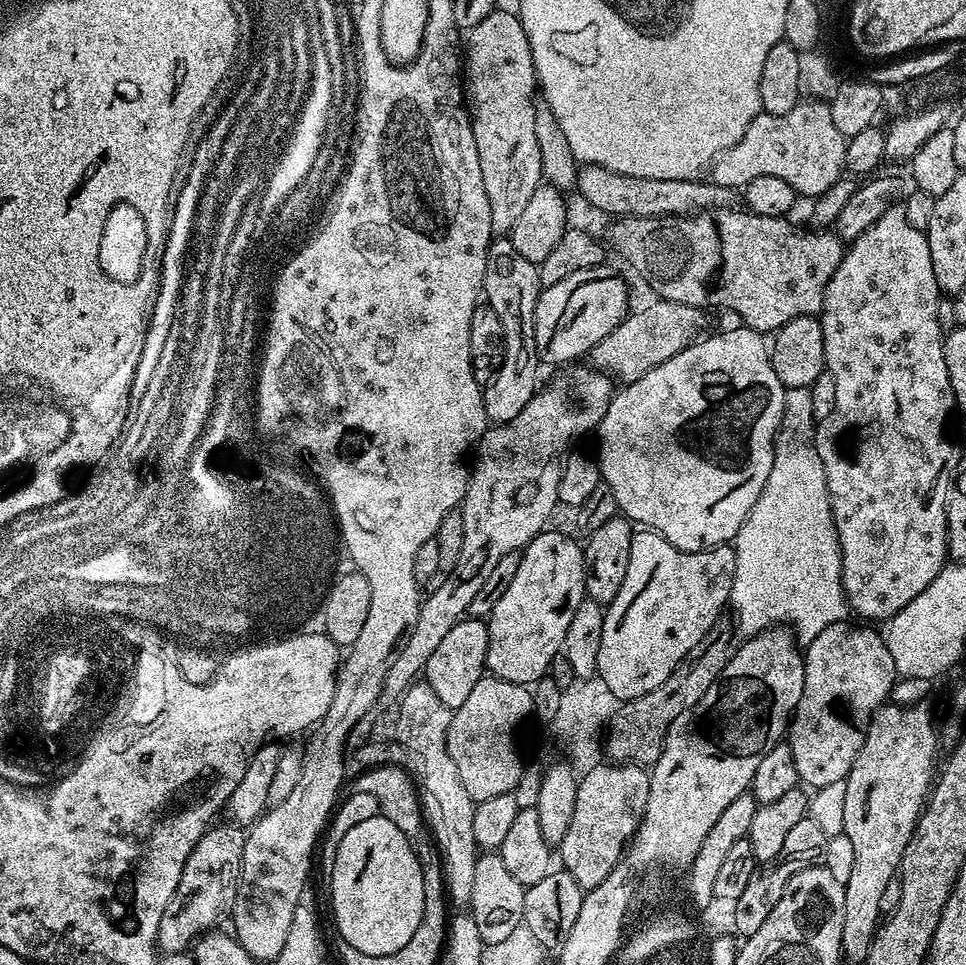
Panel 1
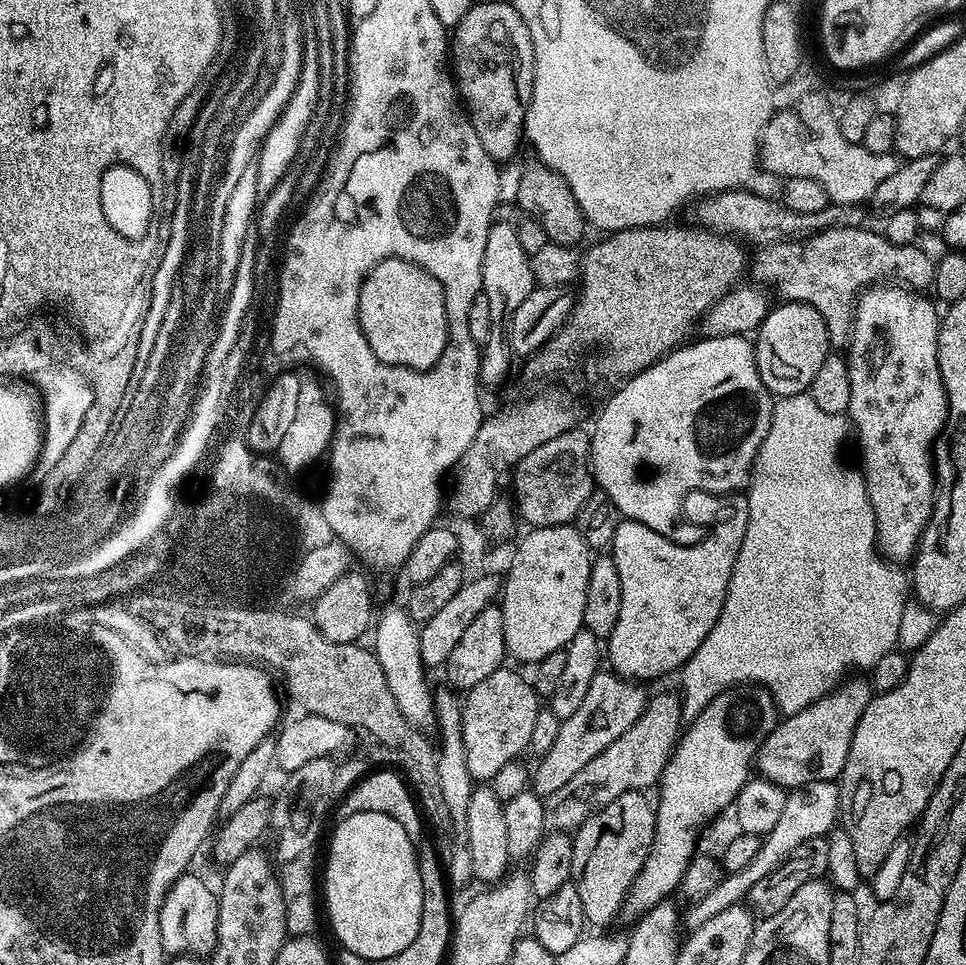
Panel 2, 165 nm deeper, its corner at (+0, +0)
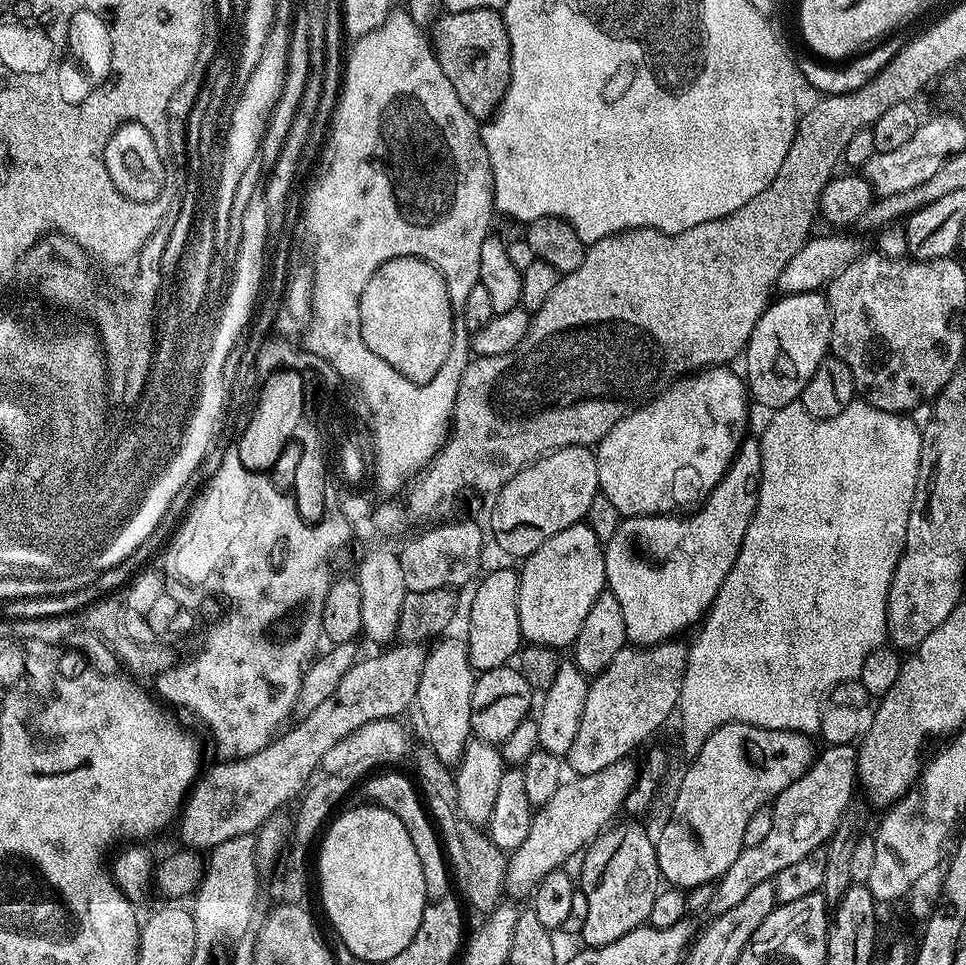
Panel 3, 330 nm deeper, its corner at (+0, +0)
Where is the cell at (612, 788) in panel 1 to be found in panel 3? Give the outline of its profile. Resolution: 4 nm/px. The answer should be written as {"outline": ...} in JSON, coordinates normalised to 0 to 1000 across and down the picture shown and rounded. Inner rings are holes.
{"outline":[[[635,853],[608,876],[600,908],[598,904],[598,916],[607,931],[607,955],[598,970],[611,982],[631,980],[634,976],[640,976],[640,972],[644,972],[646,968],[652,968],[652,964],[664,961],[670,954],[673,939],[677,939],[677,931],[685,923],[685,909],[676,867],[671,867],[670,860],[663,854],[642,853]]]}

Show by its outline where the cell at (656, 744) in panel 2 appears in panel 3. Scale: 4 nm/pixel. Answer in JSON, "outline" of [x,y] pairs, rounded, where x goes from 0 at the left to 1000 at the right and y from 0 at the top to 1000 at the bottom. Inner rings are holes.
{"outline":[[[647,785],[627,794],[627,798],[581,811],[580,817],[573,819],[573,827],[554,840],[545,873],[525,888],[521,923],[526,928],[546,930],[565,905],[581,898],[585,894],[583,891],[590,890],[596,882],[599,884],[641,847],[638,845],[647,836],[659,807],[660,792],[654,785]]]}

